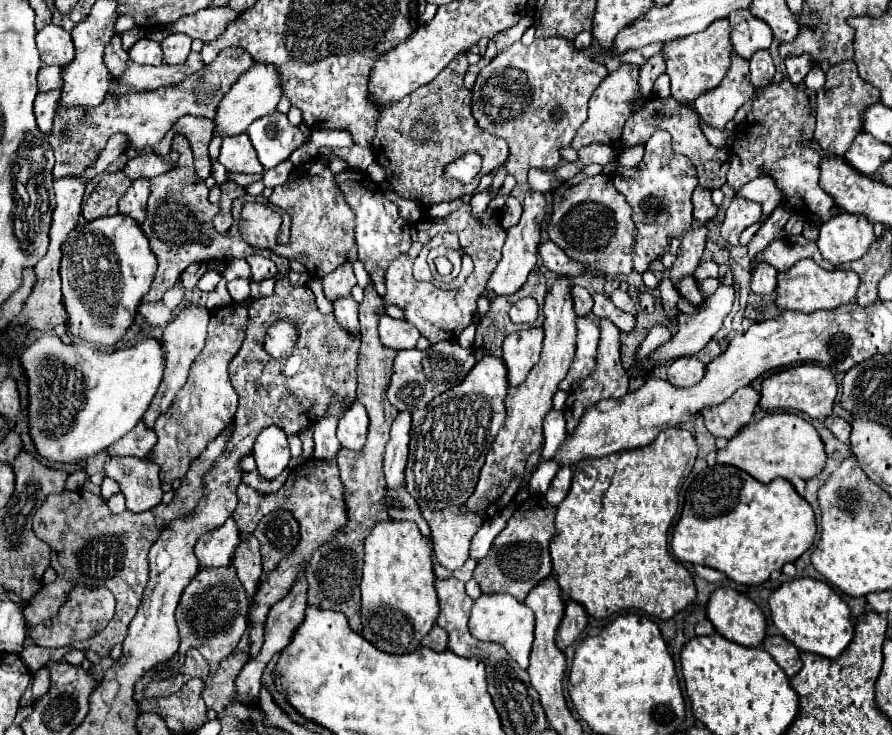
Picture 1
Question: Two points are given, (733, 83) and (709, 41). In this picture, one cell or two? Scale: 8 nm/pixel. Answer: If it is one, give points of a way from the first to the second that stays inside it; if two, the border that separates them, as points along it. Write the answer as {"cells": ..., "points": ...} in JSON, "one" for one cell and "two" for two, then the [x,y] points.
{"cells":"two","points":[[691,105],[700,94],[713,90],[725,78],[725,73],[729,70],[732,52]]}

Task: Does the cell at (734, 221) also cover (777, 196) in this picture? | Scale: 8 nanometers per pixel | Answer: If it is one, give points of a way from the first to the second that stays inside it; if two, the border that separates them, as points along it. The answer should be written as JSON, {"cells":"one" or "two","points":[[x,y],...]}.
{"cells":"two","points":[[735,197],[746,199],[750,202],[758,203],[762,209],[761,218]]}

